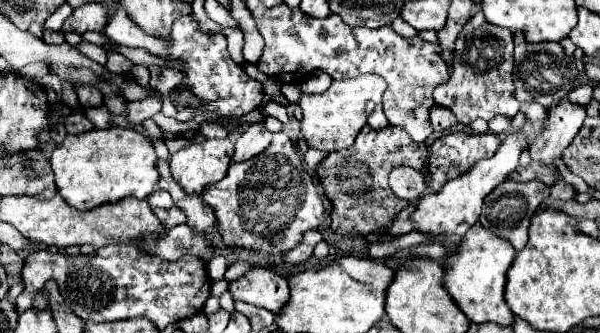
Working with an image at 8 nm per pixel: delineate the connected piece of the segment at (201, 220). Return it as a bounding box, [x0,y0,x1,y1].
[175,194,215,234]

